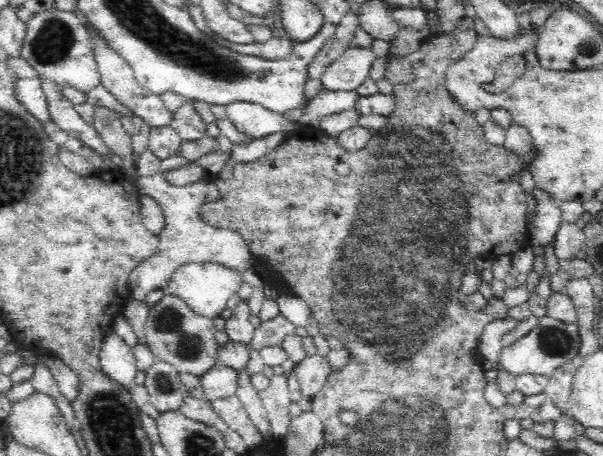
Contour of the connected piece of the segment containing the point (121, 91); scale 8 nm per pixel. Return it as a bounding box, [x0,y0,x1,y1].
[83,17,174,127]

